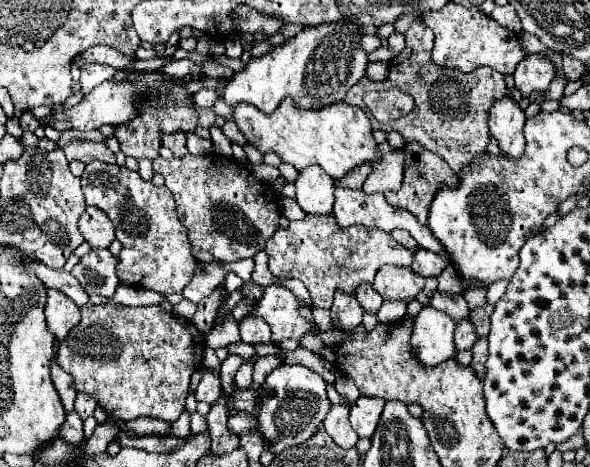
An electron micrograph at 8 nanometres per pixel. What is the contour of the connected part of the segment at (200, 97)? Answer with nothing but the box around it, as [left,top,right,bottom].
[195,90,223,108]

